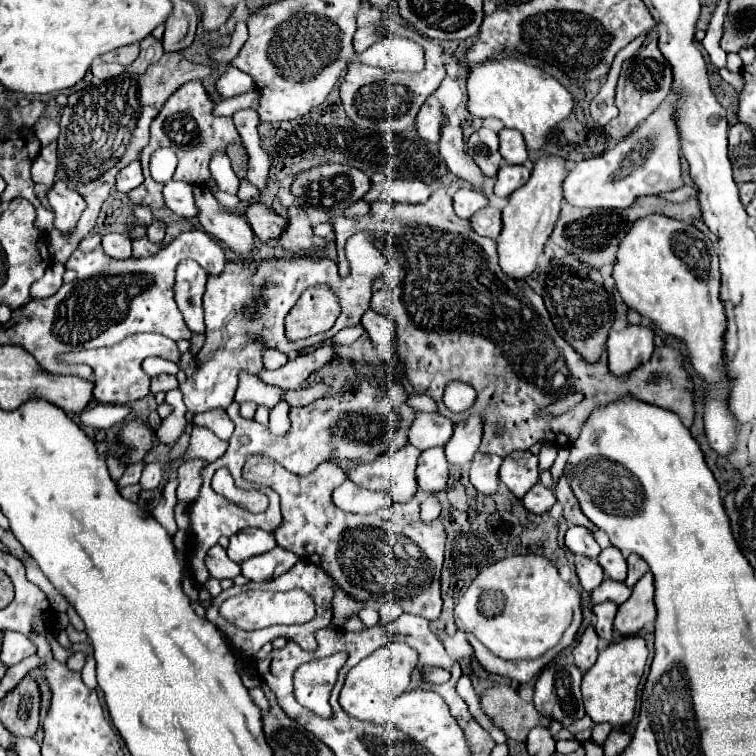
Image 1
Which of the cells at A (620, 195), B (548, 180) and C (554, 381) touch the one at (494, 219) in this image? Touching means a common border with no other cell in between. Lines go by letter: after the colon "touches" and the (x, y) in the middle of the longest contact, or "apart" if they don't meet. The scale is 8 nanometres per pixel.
A: apart
B: touches (502, 225)
C: touches (478, 233)

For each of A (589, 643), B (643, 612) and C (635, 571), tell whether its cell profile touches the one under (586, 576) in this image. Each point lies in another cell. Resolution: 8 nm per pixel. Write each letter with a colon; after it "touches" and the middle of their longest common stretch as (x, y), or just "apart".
A: apart
B: apart
C: apart

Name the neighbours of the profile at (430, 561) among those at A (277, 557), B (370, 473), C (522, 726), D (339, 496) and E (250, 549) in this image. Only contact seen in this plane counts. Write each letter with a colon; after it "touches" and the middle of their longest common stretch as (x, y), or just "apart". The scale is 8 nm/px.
A: touches (290, 551)
B: touches (404, 502)
C: apart
D: touches (350, 511)
E: touches (274, 539)

